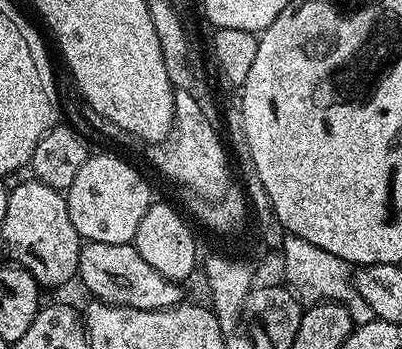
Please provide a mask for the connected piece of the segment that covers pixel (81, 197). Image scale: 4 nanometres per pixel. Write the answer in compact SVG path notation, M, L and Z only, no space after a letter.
M92 152L65 196L69 219L73 219L73 227L77 227L80 238L87 243L132 244L145 211L153 204L146 179L129 162L111 153Z

